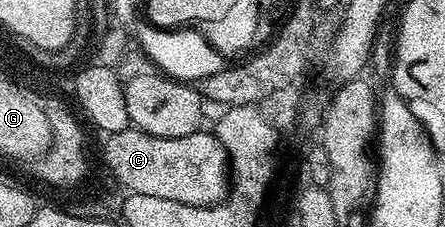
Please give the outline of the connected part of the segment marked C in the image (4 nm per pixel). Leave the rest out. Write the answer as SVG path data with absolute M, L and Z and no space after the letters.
M198 129L187 137L155 137L146 131L114 131L105 143L105 163L126 192L147 197L163 197L183 205L212 207L231 190L229 154L216 134Z

